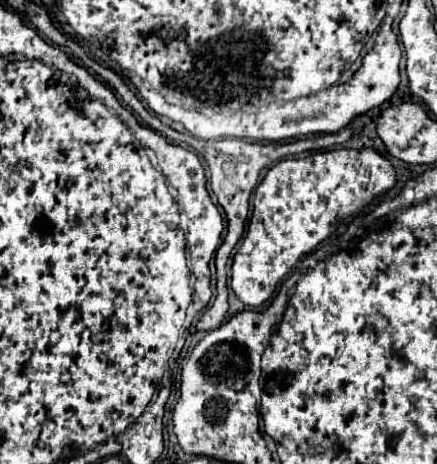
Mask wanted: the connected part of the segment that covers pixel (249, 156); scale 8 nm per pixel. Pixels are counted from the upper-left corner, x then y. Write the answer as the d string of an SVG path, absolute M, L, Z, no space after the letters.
M69 43L69 51L71 51L77 59L81 59L87 69L91 69L91 71L95 71L99 77L103 77L103 79L121 95L123 103L129 105L151 129L163 133L163 135L169 137L169 139L187 143L189 147L193 147L197 153L201 153L201 155L207 159L209 171L211 171L211 189L213 189L213 193L217 195L219 205L225 209L225 215L227 215L227 229L229 229L229 231L227 231L227 235L225 235L223 245L217 249L217 257L215 257L215 267L217 267L217 283L215 283L215 287L217 287L217 297L215 297L215 301L211 303L211 307L205 309L203 317L199 319L197 331L199 331L199 333L207 333L207 331L217 329L217 327L223 323L223 319L225 319L225 315L227 315L227 309L229 309L229 303L227 303L227 293L229 293L229 291L227 291L227 269L225 269L225 267L227 267L227 259L229 259L233 247L237 245L237 241L241 239L241 235L245 233L245 223L247 223L247 217L249 217L249 215L247 215L247 213L249 213L249 197L251 197L253 187L257 185L257 175L259 175L259 171L265 169L265 167L269 167L269 165L273 165L273 163L277 163L277 161L281 161L285 155L297 155L297 153L303 153L303 151L323 149L323 147L331 147L331 145L343 143L343 141L349 139L349 135L353 135L353 131L351 131L351 129L343 129L343 131L333 133L333 135L317 135L317 137L299 139L299 141L291 141L291 143L257 143L257 141L243 141L243 139L219 139L219 141L215 141L215 153L213 153L213 141L203 141L203 139L197 139L197 137L193 137L193 135L189 135L189 133L179 133L179 131L175 131L175 129L163 125L157 115L153 115L151 111L147 111L147 109L143 107L143 103L129 91L129 87L123 83L123 79L121 79L115 71L101 67L99 63L95 63L95 61L89 59L87 55L83 55L81 49L75 49L75 51L73 51L73 49L71 49L71 43Z

